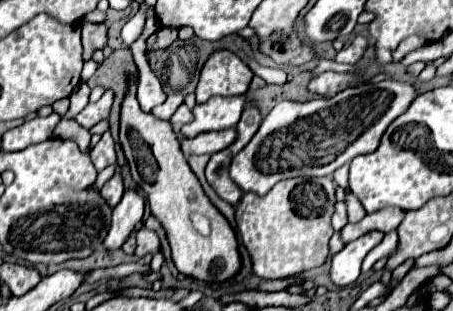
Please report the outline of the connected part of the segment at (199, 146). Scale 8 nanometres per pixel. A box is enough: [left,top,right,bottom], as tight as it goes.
[179,129,235,155]

